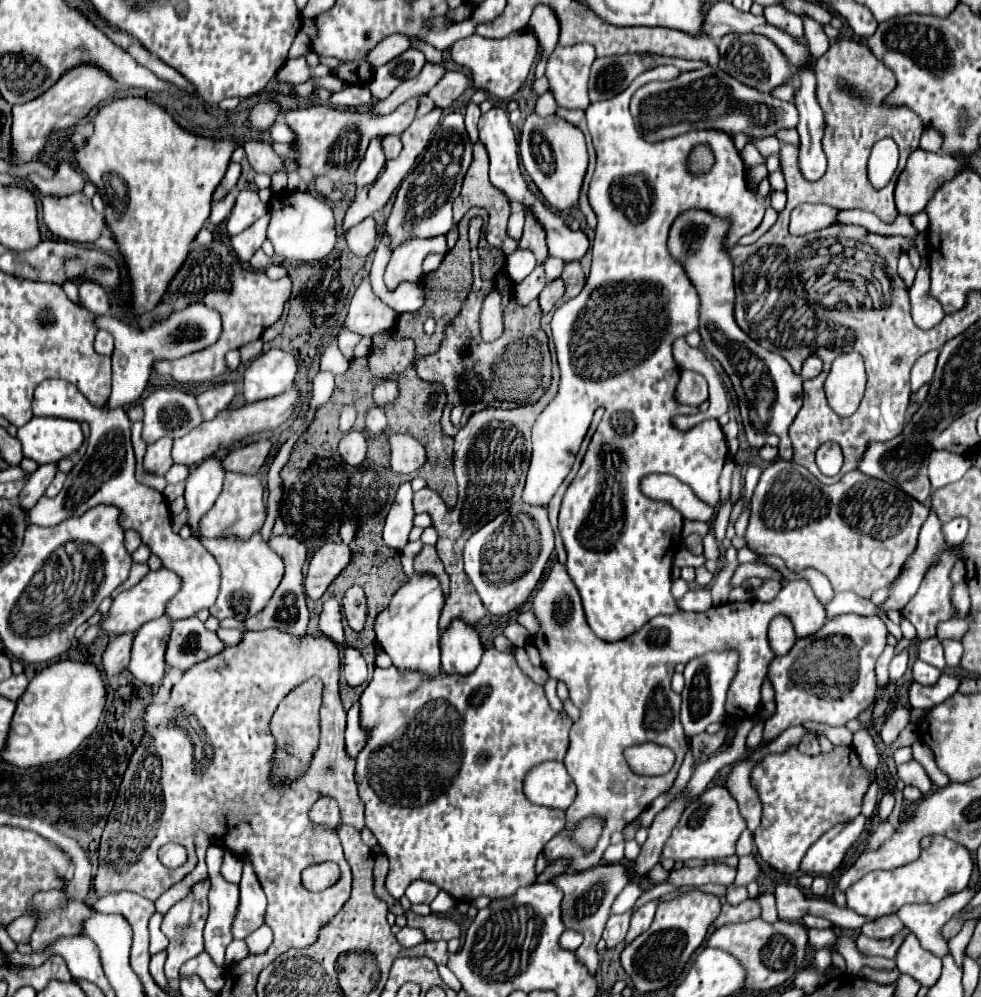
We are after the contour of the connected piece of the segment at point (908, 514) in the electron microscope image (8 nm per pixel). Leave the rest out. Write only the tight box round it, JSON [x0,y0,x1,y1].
[746,459,930,599]

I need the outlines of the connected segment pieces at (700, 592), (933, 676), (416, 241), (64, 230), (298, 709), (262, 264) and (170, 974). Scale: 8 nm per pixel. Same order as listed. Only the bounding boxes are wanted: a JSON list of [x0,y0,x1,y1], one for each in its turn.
[[678,587,712,611],[912,661,940,687],[383,237,446,289],[42,195,106,243],[270,679,322,785],[250,249,272,271],[162,877,210,981]]

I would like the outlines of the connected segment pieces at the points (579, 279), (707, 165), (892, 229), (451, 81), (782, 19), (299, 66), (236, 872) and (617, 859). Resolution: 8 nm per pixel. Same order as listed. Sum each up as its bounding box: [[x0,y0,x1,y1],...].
[[560,261,584,303],[688,143,714,173],[884,215,918,237],[428,71,472,109],[764,9,802,37],[276,57,330,83],[220,849,243,884],[603,845,625,864]]

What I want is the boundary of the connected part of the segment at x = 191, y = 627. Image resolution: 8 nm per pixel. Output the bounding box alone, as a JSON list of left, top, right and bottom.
[166,617,226,671]

